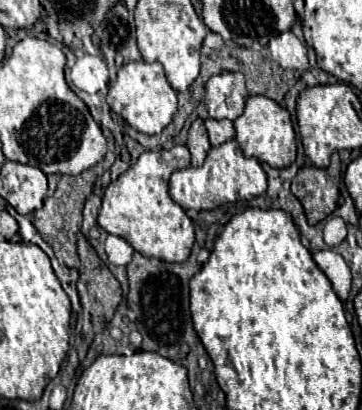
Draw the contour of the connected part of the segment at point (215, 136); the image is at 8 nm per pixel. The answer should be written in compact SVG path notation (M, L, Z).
M207 119L205 121L205 127L207 127L207 133L209 133L209 139L211 139L211 145L213 147L219 147L225 141L229 141L229 139L235 137L233 121L229 121L229 119L221 119L221 121Z

